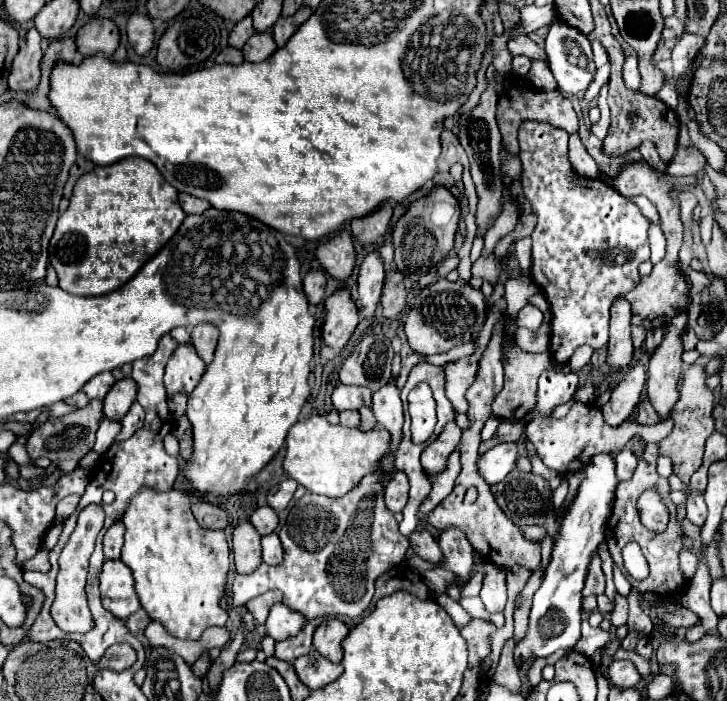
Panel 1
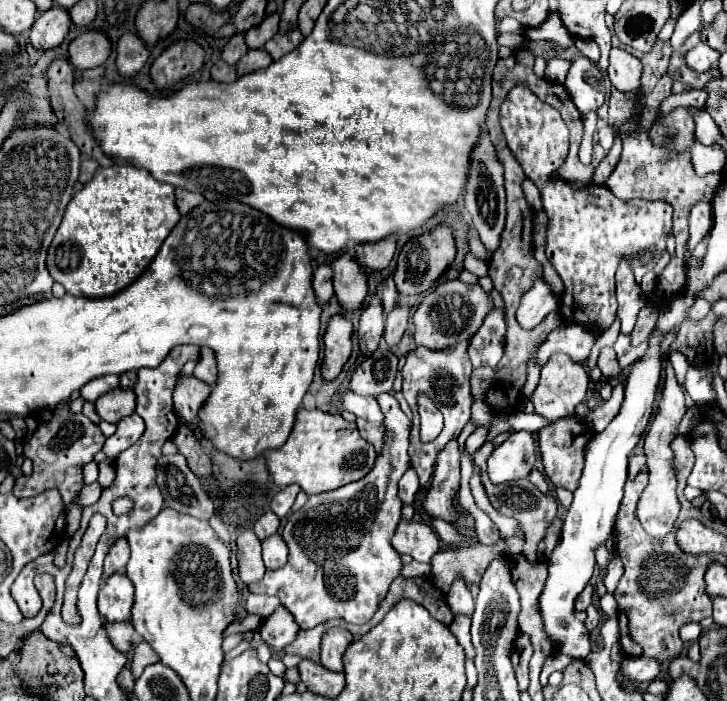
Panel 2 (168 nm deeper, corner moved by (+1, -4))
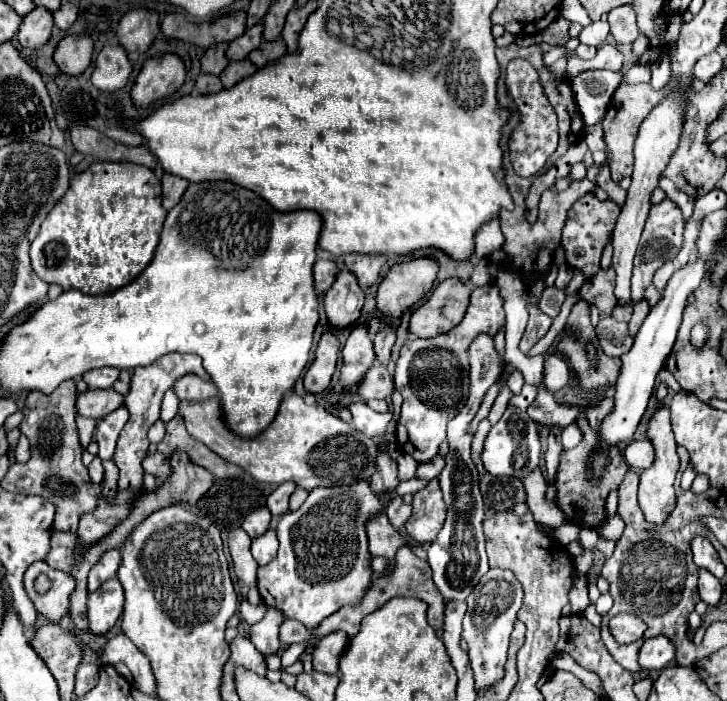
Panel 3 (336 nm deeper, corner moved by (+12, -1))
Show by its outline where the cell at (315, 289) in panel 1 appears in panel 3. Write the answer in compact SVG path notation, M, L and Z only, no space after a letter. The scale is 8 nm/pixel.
M318 259L314 263L314 289L322 295L324 291L330 289L338 273L338 265L330 259Z

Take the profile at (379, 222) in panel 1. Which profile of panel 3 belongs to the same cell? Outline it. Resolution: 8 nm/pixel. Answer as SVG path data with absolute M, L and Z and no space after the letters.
M348 253L348 255L344 255L344 267L358 277L360 287L368 287L378 279L386 259L388 259L386 255L356 255L356 253Z

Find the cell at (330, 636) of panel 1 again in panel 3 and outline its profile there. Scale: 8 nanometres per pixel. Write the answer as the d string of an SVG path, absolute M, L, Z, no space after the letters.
M332 631L330 635L322 637L312 651L314 671L336 673L338 671L338 659L340 659L342 651L346 649L346 643L348 643L348 635L344 631Z

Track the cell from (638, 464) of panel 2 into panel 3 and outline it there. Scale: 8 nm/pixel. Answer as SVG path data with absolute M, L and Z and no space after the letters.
M648 439L644 441L632 441L626 449L624 449L624 457L626 457L626 463L634 469L646 469L652 465L652 445L648 443Z

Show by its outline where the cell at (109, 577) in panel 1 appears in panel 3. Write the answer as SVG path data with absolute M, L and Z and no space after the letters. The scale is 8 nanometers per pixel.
M118 579L104 581L88 595L88 621L94 635L104 635L118 621L124 607L124 591Z

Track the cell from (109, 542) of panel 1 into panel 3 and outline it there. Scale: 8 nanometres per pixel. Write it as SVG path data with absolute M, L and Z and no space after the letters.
M116 547L116 549L104 551L102 557L98 559L98 563L88 573L88 593L96 591L104 581L116 577L118 565L120 565L120 549Z

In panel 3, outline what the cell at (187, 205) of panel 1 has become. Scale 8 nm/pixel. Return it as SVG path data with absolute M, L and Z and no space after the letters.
M174 175L162 177L162 205L164 205L166 211L170 211L182 199L186 187L188 187L186 179L180 179L180 177L174 177Z

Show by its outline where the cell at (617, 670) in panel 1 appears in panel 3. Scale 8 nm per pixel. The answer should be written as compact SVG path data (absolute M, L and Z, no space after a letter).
M662 635L644 641L638 655L638 663L644 671L662 671L666 665L670 665L672 659L674 659L674 645Z

